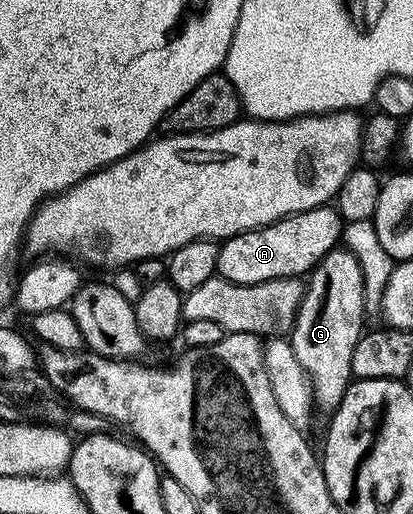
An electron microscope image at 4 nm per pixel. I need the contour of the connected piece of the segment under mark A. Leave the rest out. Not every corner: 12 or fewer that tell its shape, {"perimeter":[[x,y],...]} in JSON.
{"perimeter":[[327,205],[237,233],[216,272],[253,285],[300,277],[337,246]]}

